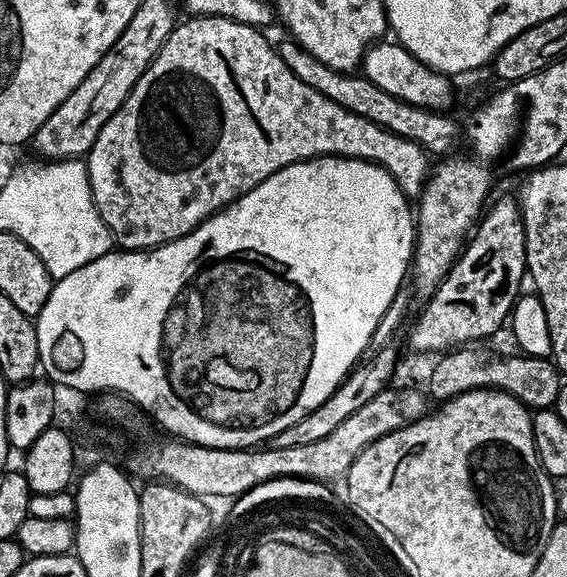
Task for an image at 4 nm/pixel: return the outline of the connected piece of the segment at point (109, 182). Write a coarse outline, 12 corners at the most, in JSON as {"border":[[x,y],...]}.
{"border":[[178,23],[87,153],[121,250],[283,166],[431,156],[301,82],[250,24]]}

